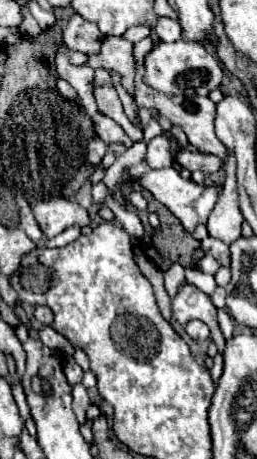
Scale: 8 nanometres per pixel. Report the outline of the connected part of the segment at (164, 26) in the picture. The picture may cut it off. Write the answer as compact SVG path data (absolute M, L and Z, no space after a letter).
M159 18L155 26L155 34L161 42L175 42L181 38L181 26L177 20L171 18Z

